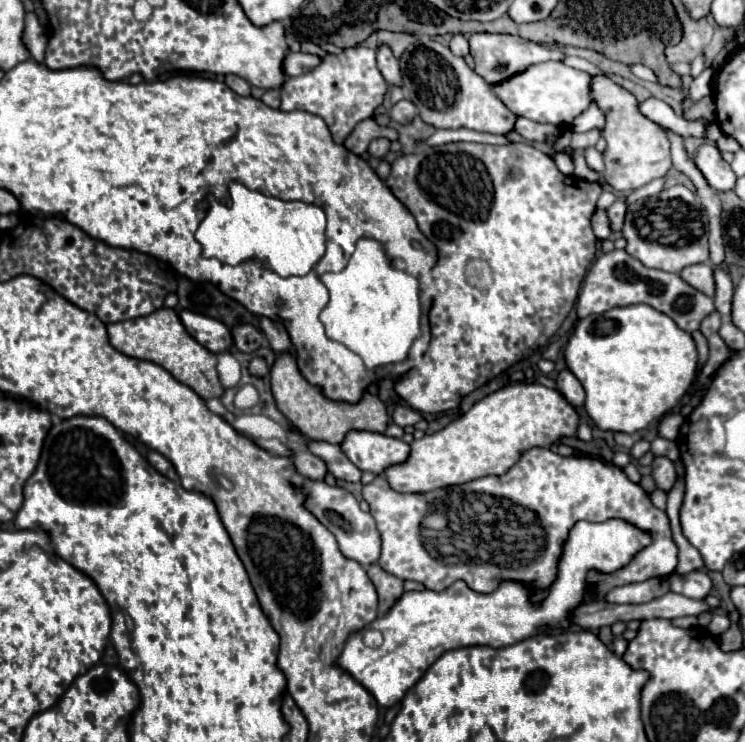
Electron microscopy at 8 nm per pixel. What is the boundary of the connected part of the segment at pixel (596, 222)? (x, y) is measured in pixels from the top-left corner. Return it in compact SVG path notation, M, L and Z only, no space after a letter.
M597 210L591 218L591 226L593 226L593 232L599 240L605 240L611 236L611 224L609 224L609 218L607 218L607 212L605 210Z

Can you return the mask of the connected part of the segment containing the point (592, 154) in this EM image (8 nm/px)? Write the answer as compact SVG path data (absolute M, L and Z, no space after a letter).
M587 148L585 150L585 160L587 160L589 168L593 168L599 174L603 174L603 154L597 152L597 148Z

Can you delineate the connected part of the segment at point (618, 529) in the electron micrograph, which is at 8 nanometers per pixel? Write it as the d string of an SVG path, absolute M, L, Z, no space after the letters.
M607 520L601 524L577 522L563 546L559 576L549 588L547 600L531 604L527 590L517 582L501 582L491 594L477 594L469 590L465 582L455 582L443 592L405 592L387 616L373 620L363 628L379 630L383 634L383 644L379 648L369 648L363 644L363 630L355 632L347 640L337 664L365 686L379 706L389 708L397 704L419 682L425 670L449 650L475 644L501 648L525 640L543 628L567 628L569 610L583 600L585 572L593 568L601 572L619 570L649 542L649 534L623 520Z

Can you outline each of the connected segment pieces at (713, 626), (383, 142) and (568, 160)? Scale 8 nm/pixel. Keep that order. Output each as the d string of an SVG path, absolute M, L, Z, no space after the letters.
M713 614L711 624L709 624L707 628L709 628L709 632L711 632L711 634L719 636L719 634L723 634L723 632L729 628L729 618L727 618L727 616L723 616L723 614Z
M377 138L369 144L369 154L375 158L383 158L389 152L389 140L387 138Z
M555 152L553 160L555 160L557 168L563 174L573 174L573 158L571 158L571 154L567 154L567 152Z

